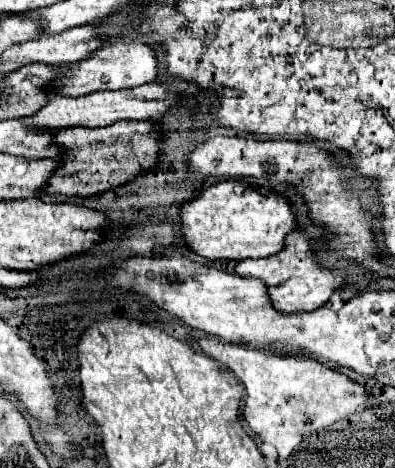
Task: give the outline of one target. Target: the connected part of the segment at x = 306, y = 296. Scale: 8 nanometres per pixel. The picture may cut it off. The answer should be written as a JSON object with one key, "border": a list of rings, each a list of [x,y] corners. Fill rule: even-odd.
{"border":[[[305,231],[289,235],[287,247],[283,247],[283,251],[279,251],[271,257],[265,257],[265,259],[245,259],[237,265],[235,271],[239,275],[261,277],[267,283],[271,303],[275,303],[275,307],[279,307],[281,311],[287,311],[287,313],[313,311],[317,307],[323,307],[327,303],[327,299],[347,283],[347,277],[339,269],[321,265],[317,261],[317,253],[311,249],[311,243],[309,243],[309,237],[305,235]]]}

